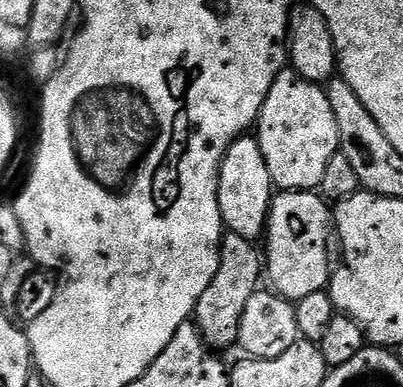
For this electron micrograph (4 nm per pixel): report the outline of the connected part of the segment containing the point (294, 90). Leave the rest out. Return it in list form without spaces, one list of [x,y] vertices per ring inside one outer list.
[[[295,71],[276,76],[254,126],[273,186],[280,191],[316,191],[326,173],[326,163],[340,148],[338,123],[330,111],[327,92],[317,82],[302,79]]]

